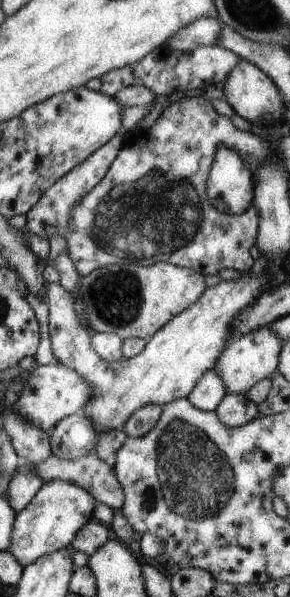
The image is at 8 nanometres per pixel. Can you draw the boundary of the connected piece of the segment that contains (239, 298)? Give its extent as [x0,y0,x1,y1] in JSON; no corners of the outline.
[43,272,267,434]

